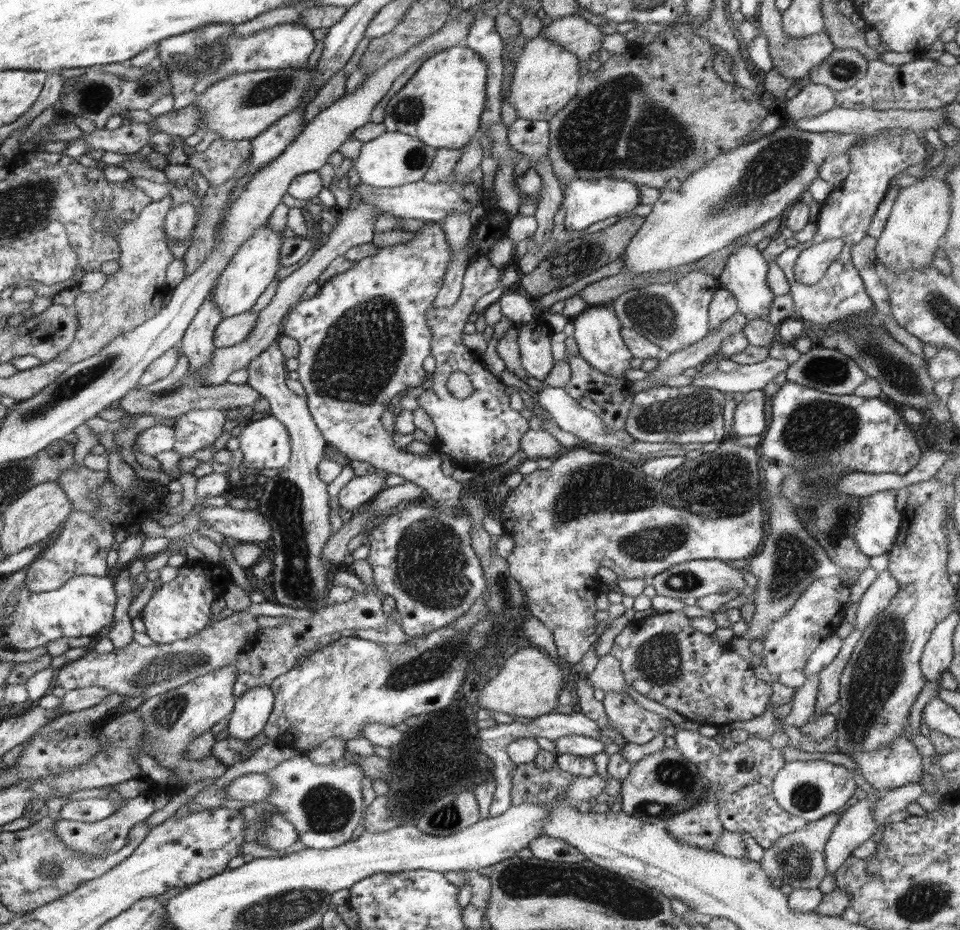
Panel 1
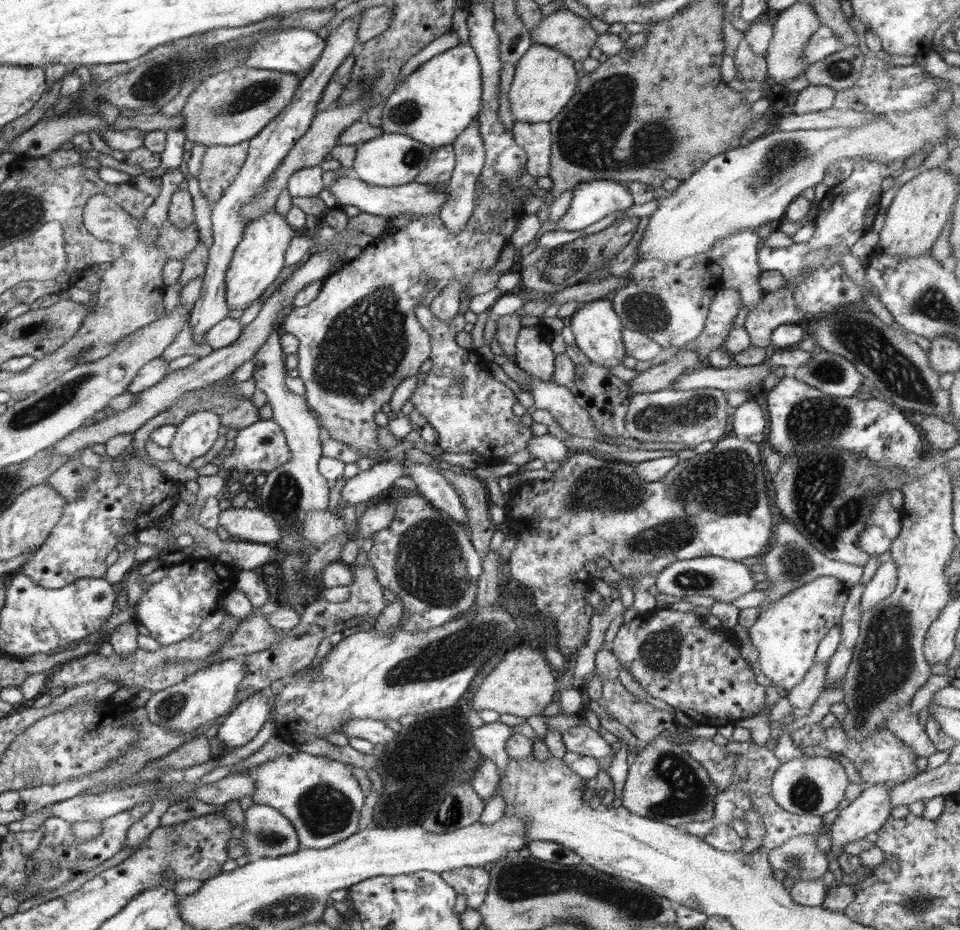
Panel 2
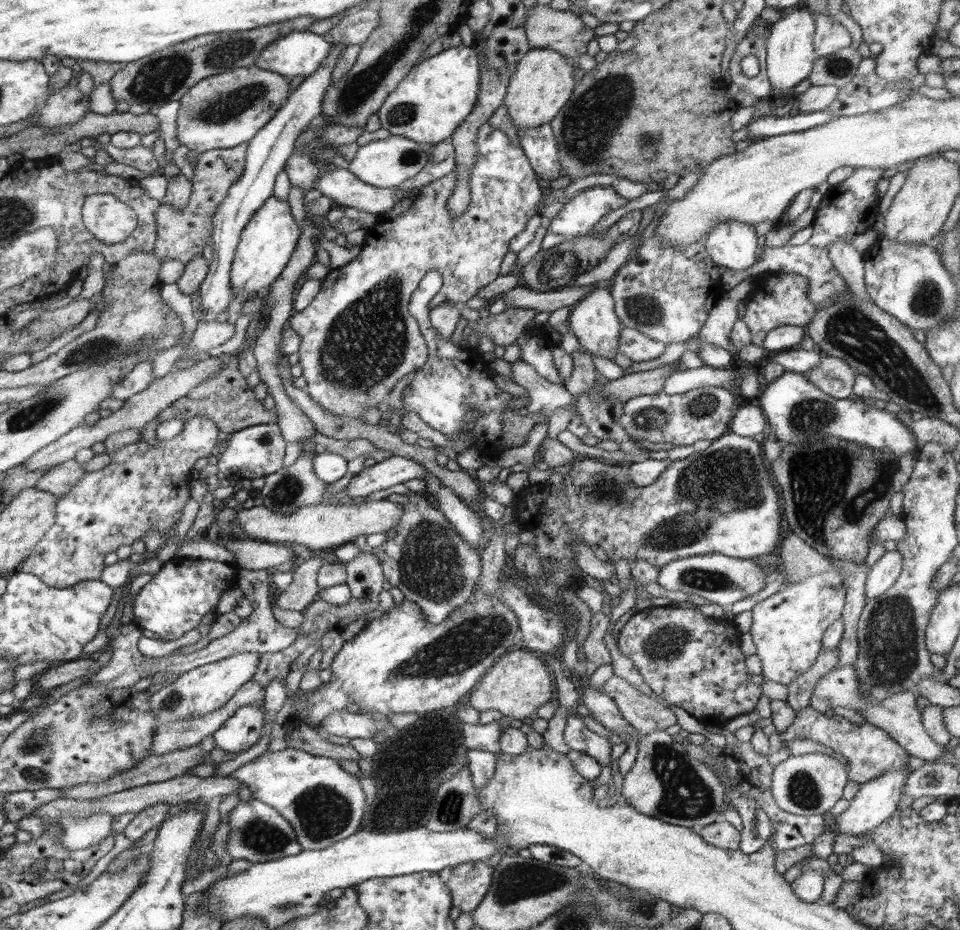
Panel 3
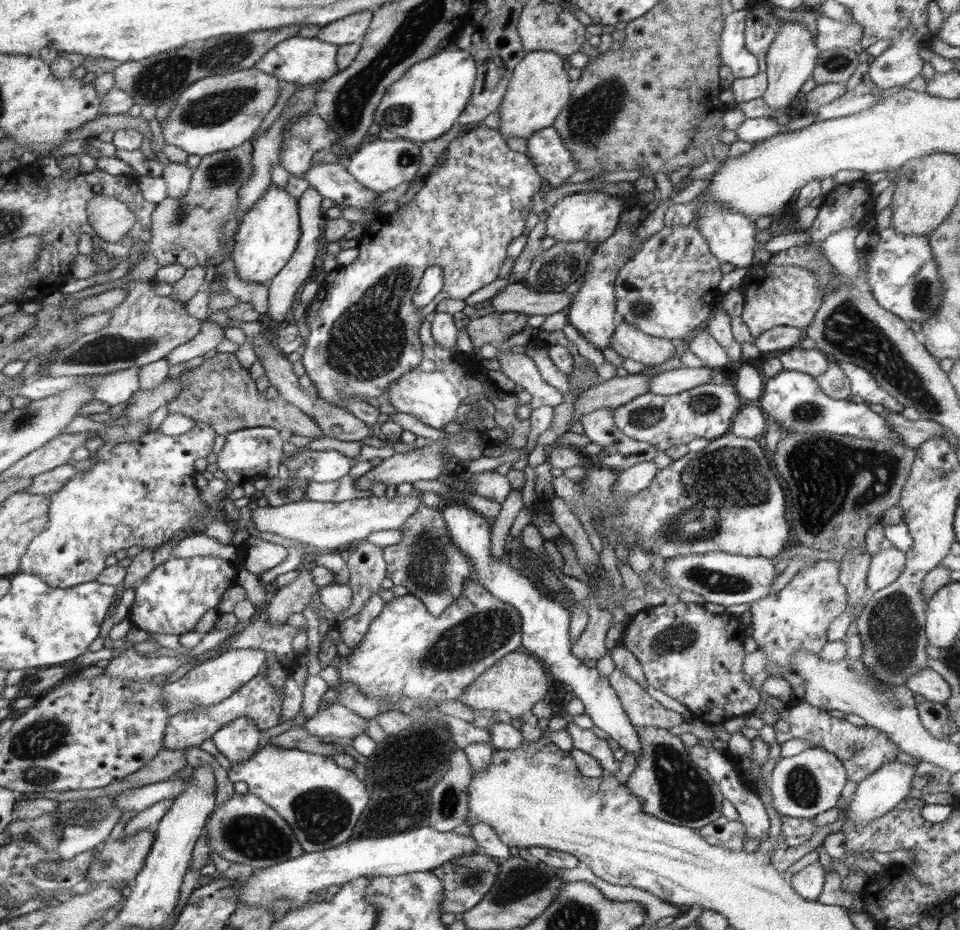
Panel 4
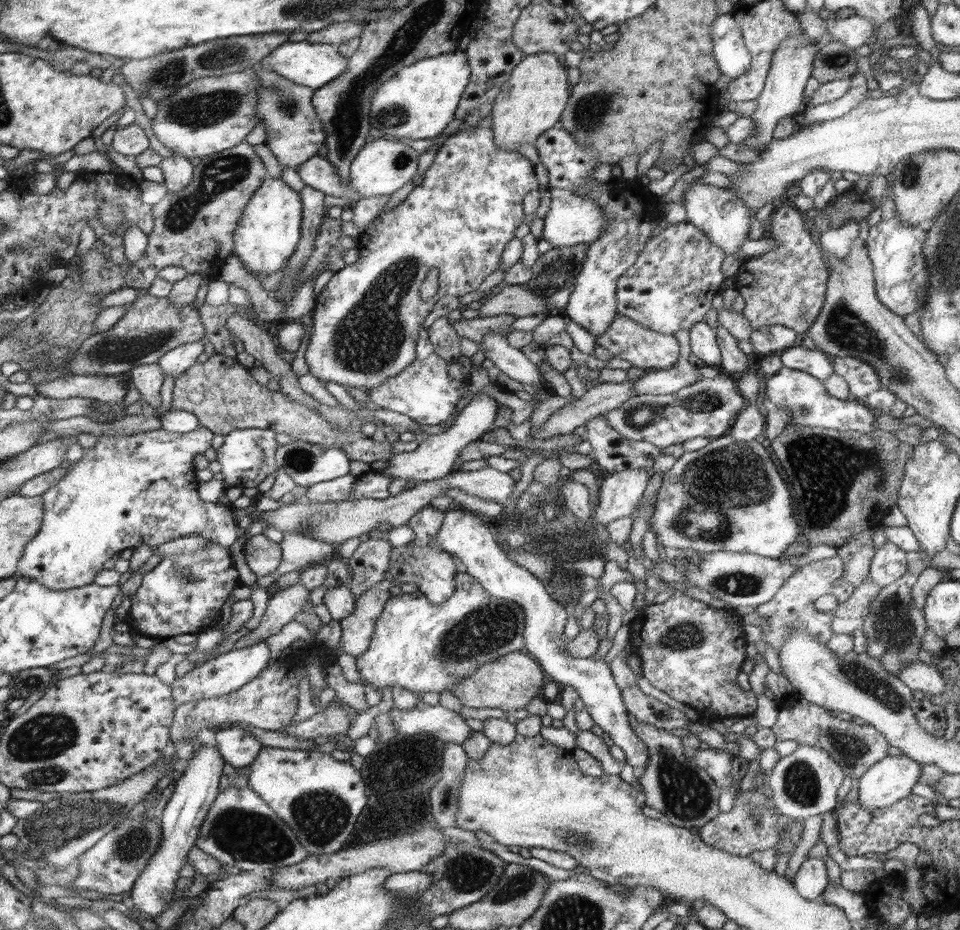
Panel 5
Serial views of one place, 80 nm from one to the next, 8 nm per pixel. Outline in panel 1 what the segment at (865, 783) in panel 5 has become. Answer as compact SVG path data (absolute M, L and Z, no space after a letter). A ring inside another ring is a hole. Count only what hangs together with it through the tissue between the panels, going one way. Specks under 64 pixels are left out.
M868 795L868 799L859 800L841 814L825 846L827 874L836 875L853 850L872 838L877 830L873 804L879 798Z

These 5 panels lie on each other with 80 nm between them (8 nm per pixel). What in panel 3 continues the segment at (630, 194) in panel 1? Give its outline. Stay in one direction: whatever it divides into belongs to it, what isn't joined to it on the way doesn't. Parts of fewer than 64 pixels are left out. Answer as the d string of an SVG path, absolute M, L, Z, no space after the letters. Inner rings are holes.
M612 186L584 189L551 220L547 230L562 234L568 239L587 234L601 235L602 232L590 231L592 225L612 211L626 206L628 202Z

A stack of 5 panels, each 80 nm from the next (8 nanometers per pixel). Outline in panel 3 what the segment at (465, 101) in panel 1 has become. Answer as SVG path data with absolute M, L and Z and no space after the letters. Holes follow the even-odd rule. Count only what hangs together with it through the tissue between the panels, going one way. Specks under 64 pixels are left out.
M463 43L418 63L377 110L381 126L391 135L404 136L424 146L451 138L476 106L480 67L475 48Z

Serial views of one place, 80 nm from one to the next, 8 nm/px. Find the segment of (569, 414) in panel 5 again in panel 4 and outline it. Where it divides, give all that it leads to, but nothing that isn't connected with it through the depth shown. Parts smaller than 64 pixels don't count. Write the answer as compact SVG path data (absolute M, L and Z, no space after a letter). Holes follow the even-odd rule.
M628 373L627 376L614 377L600 381L592 388L581 393L574 402L574 417L572 423L580 422L584 414L590 414L600 408L616 409L624 403L634 400L638 395L649 392L649 382L653 375Z

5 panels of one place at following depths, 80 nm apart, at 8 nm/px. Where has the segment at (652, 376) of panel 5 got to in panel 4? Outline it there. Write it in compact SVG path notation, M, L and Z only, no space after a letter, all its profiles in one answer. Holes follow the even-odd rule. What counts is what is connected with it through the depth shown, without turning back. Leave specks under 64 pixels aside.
M681 367L654 374L649 382L649 392L657 395L674 395L695 386L712 383L710 367Z

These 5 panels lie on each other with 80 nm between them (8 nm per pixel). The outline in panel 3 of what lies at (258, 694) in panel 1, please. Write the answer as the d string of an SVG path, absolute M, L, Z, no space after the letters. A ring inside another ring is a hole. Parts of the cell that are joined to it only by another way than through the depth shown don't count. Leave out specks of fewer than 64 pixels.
M242 707L213 734L216 747L226 754L246 752L258 742L262 724L264 712L260 707Z

